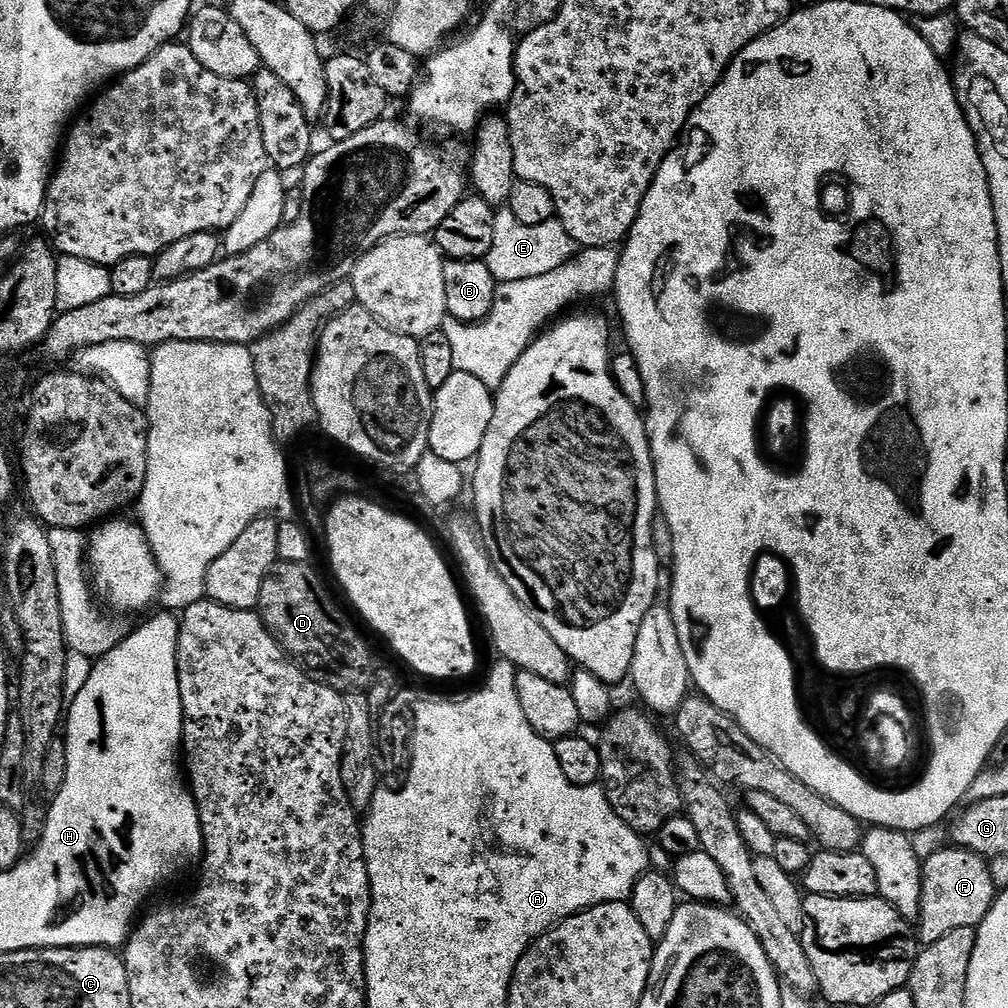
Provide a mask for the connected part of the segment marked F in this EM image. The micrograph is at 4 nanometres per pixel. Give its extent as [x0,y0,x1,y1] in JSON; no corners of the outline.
[918,846,998,945]

